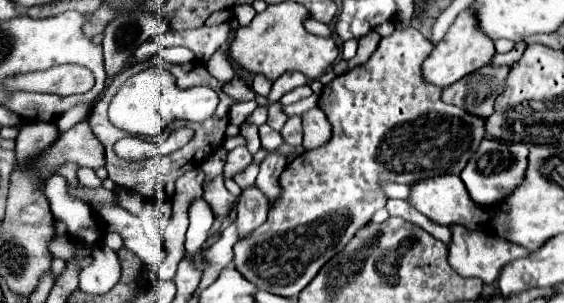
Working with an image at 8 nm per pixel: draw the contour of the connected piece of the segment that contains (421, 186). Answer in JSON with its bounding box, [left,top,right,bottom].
[406,174,492,230]

